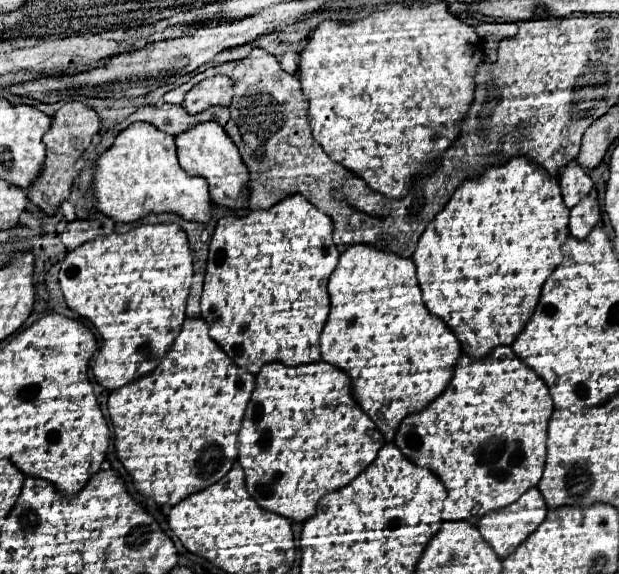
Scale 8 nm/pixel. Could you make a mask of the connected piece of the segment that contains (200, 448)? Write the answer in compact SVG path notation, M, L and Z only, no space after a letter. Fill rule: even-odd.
M185 318L179 336L159 366L135 382L113 390L107 400L107 410L115 428L117 456L127 472L131 472L137 490L157 504L175 506L185 496L219 482L237 460L237 434L253 386L255 376L243 366L237 366L221 350L209 336L209 324L203 318Z

